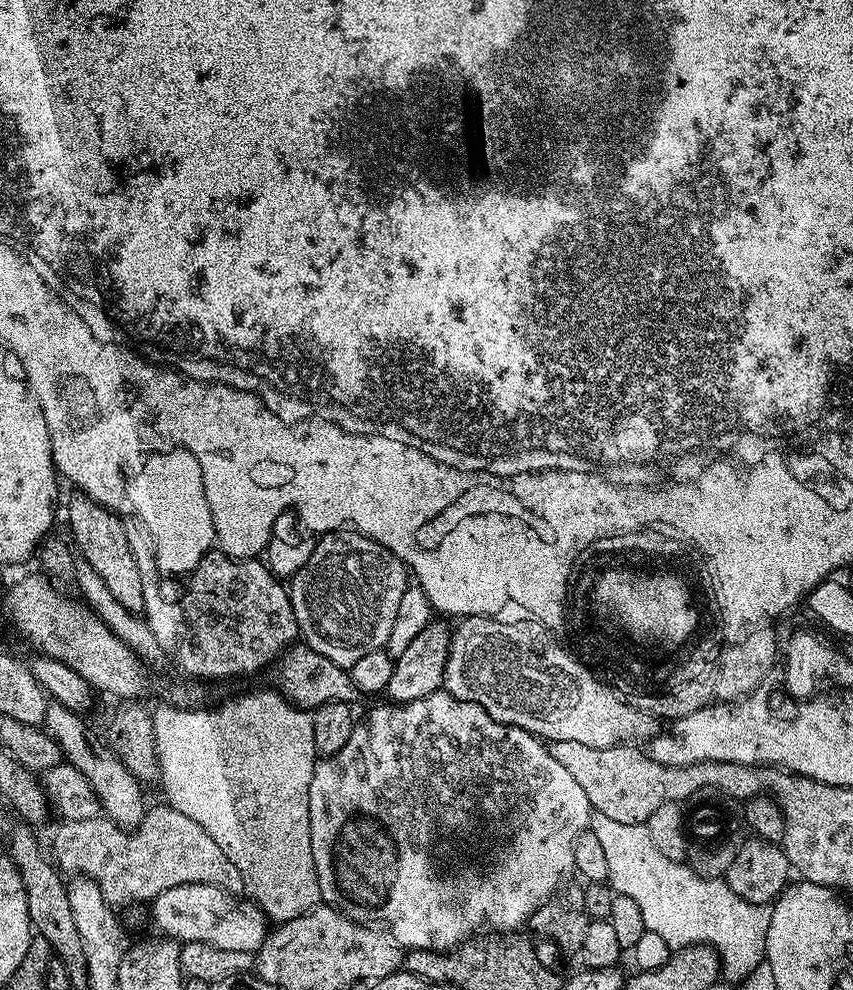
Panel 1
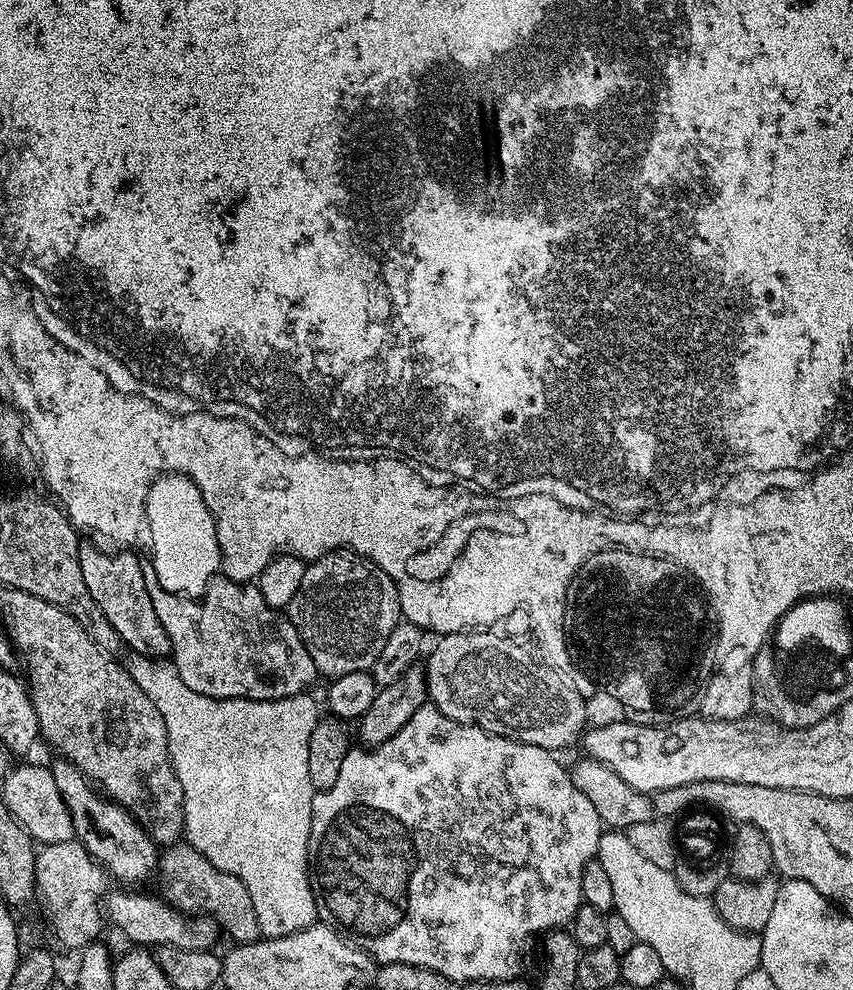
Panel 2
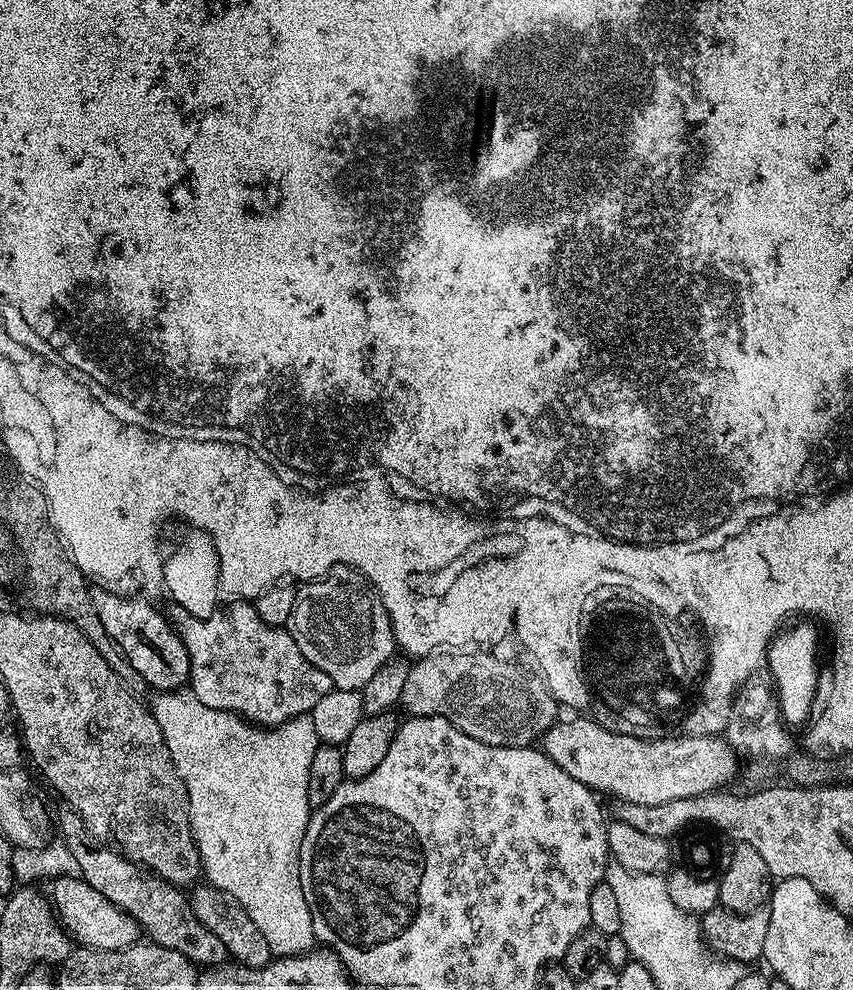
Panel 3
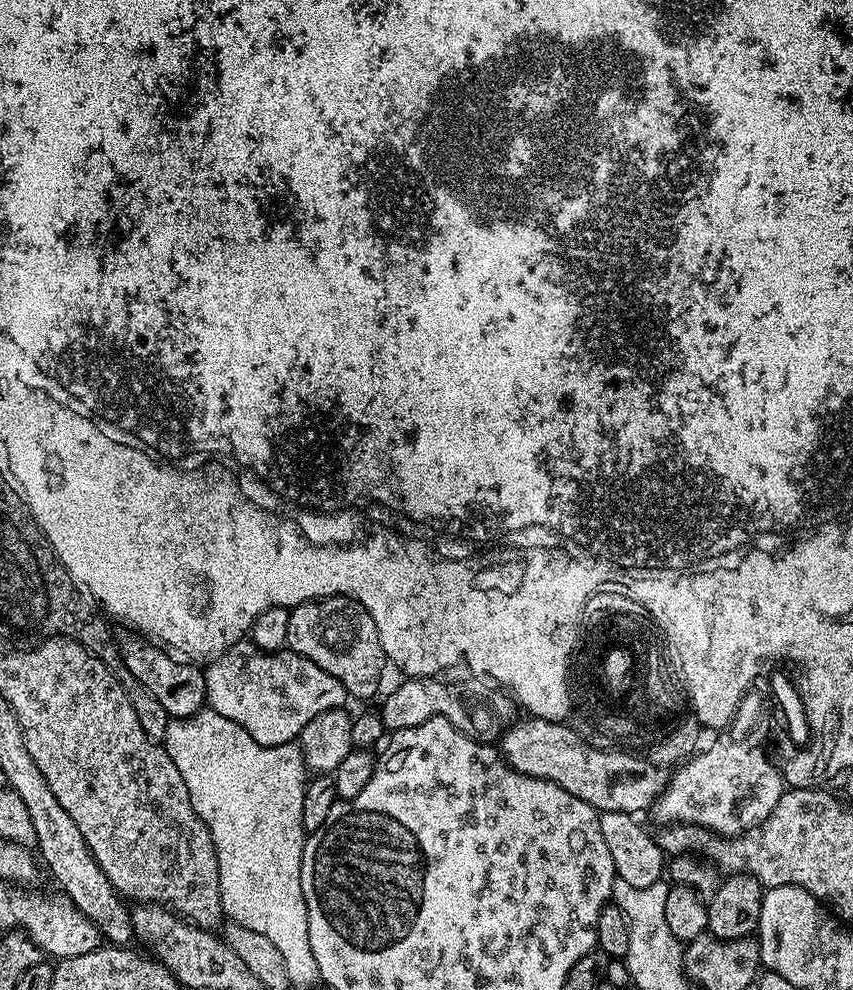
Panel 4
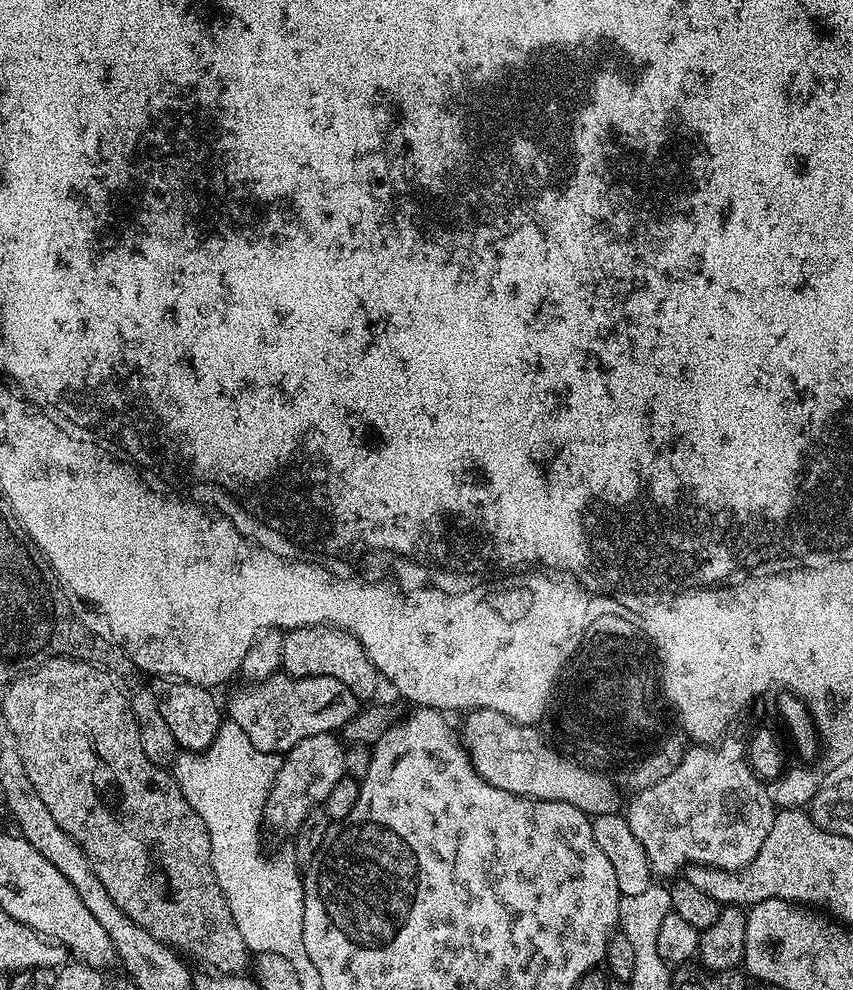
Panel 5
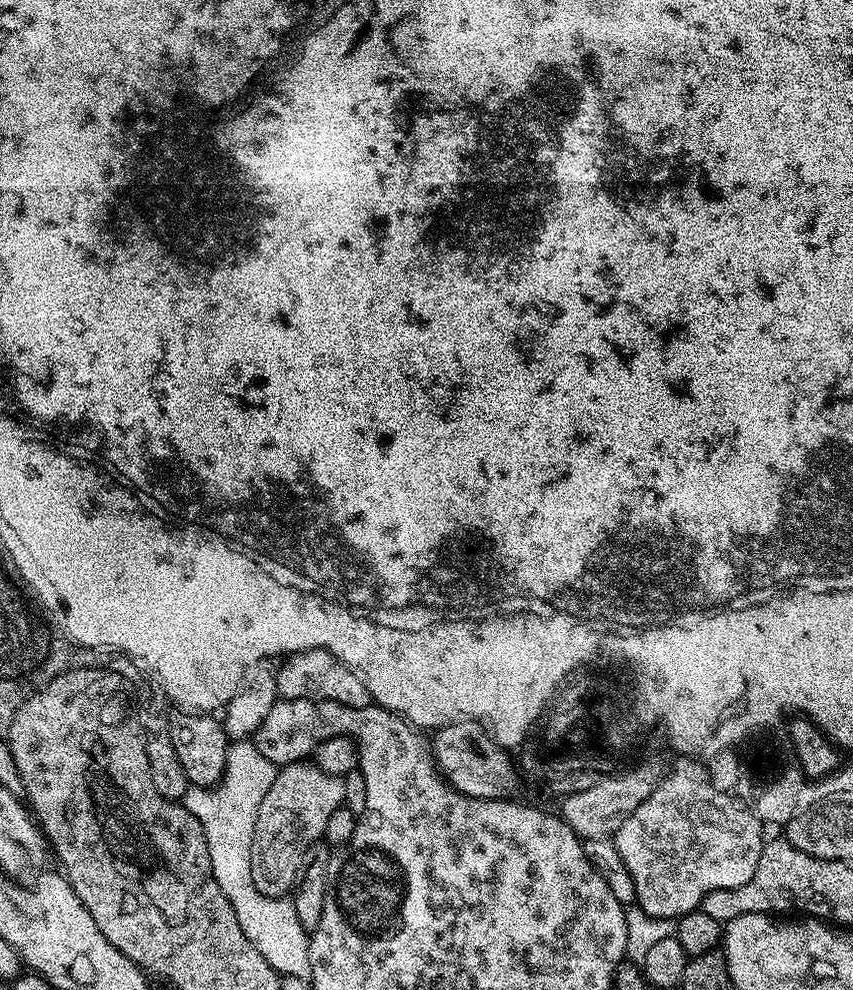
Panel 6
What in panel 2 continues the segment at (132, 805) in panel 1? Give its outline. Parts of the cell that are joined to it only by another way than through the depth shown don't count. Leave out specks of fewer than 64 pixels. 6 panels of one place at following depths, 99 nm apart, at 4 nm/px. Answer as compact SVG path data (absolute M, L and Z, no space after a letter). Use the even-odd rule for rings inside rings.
M67 762L59 763L51 765L54 782L58 782L58 790L70 810L72 831L75 839L80 841L80 845L90 853L93 860L104 869L105 873L113 881L125 880L128 883L125 885L136 886L139 885L136 884L139 880L146 879L151 872L153 875L158 868L158 845L148 837L146 829L128 813L128 809L98 794L97 789L93 787L88 777L83 776L73 764Z

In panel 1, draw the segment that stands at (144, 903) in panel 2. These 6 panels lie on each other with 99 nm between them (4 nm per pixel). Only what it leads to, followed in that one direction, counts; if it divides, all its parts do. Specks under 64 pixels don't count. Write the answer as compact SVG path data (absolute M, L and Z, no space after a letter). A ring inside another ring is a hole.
M190 884L174 886L163 890L150 901L150 920L161 928L165 937L177 942L202 942L210 946L218 946L222 950L238 950L239 952L256 953L270 931L270 921L264 912L254 902L239 904L235 895L214 885Z

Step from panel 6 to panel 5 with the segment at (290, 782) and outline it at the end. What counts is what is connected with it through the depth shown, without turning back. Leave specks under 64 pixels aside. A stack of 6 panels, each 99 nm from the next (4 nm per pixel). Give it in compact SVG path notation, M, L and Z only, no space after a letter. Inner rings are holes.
M323 732L310 734L310 738L302 738L298 746L283 753L280 769L264 807L264 824L276 832L295 834L302 822L306 822L306 818L314 809L323 805L330 790L334 790L336 783L346 775L345 749L345 741L336 732Z

